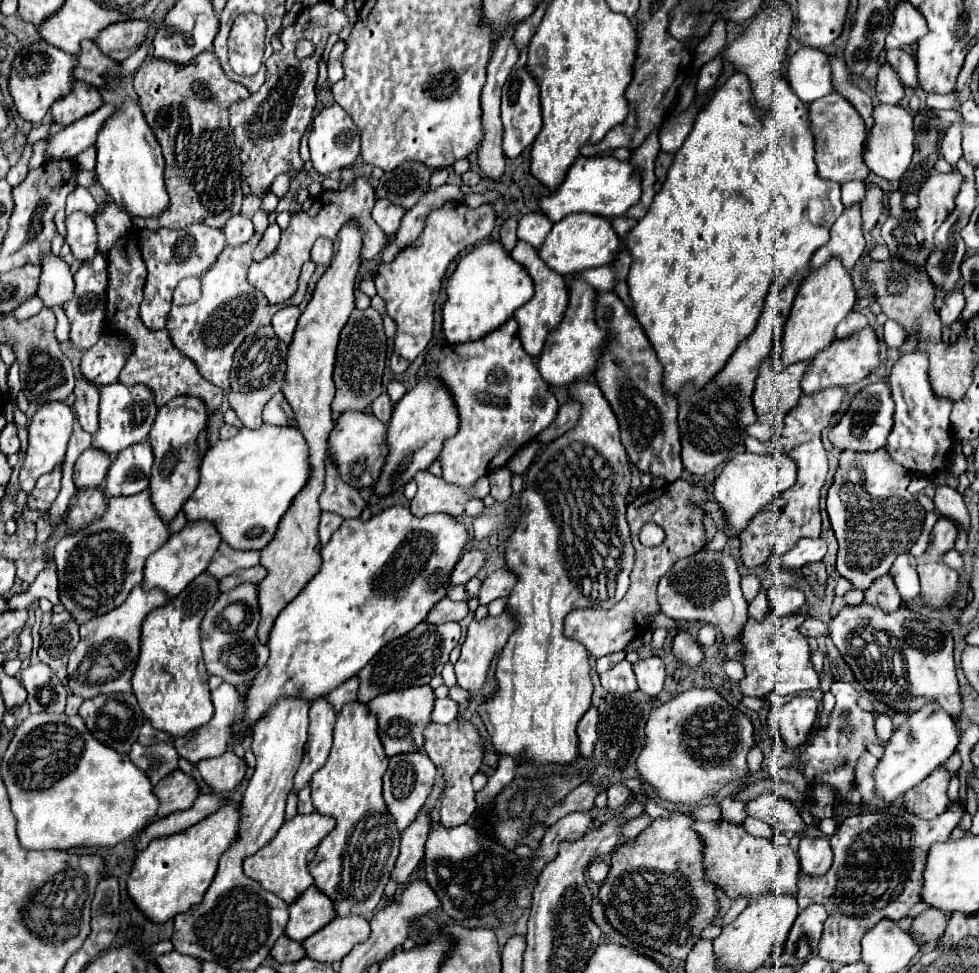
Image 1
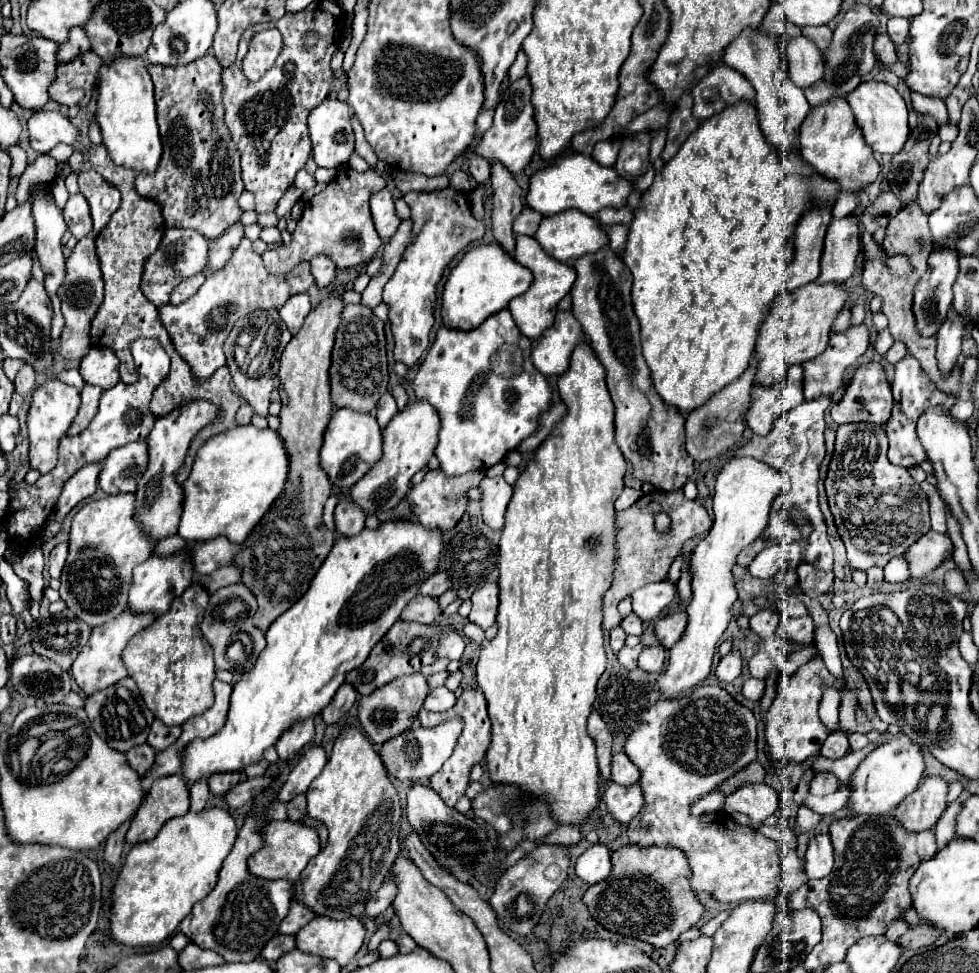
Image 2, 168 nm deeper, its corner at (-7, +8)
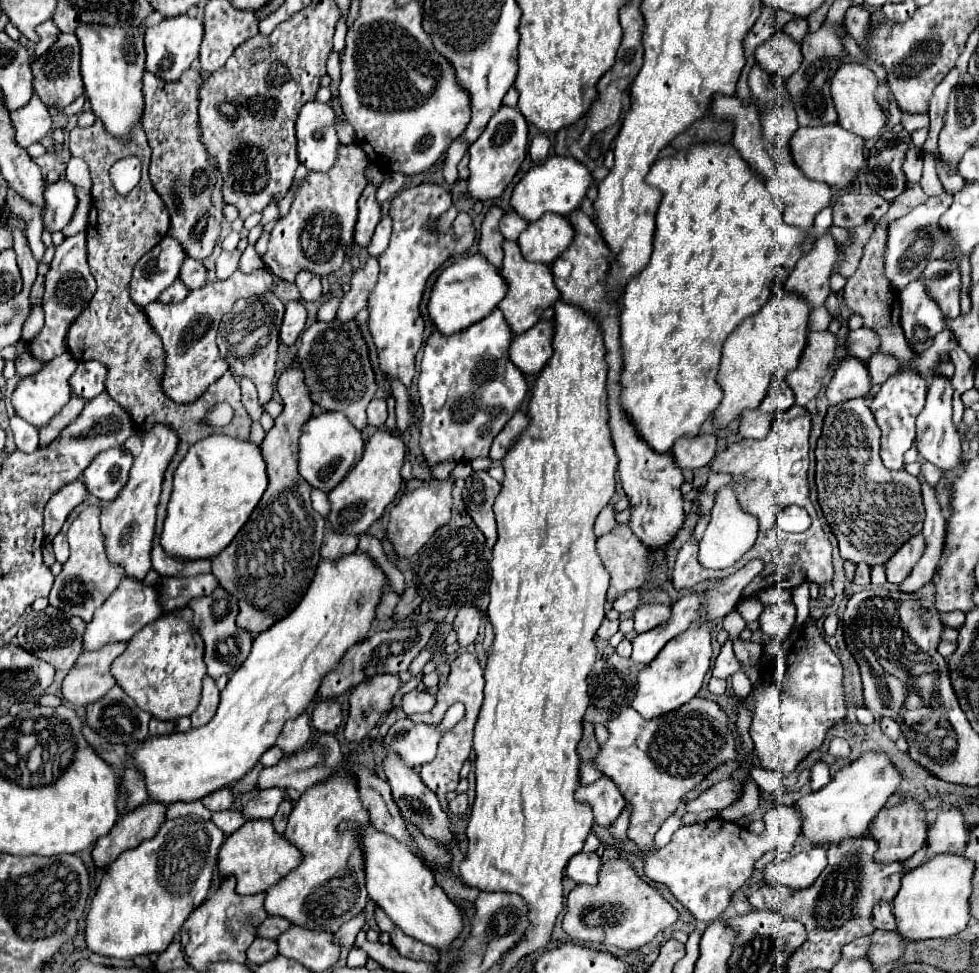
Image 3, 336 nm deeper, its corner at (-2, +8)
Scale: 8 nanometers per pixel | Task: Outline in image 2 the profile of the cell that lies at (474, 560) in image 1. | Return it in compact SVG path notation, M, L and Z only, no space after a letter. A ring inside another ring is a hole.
M436 572L432 578L428 578L428 580L422 584L420 594L440 596L440 594L444 594L450 586L452 586L452 576L450 576L448 572Z

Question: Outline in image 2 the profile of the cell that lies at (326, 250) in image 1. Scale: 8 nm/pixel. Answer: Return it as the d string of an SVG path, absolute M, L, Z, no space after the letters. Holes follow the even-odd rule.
M326 254L312 258L310 266L312 266L312 274L316 278L316 286L328 286L334 280L336 264L332 264L332 258L328 258Z

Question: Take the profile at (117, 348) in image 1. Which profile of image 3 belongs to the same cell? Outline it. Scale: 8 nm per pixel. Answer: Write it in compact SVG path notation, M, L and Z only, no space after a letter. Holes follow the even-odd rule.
M96 360L78 362L77 370L71 376L71 392L83 400L93 400L105 390L107 369Z

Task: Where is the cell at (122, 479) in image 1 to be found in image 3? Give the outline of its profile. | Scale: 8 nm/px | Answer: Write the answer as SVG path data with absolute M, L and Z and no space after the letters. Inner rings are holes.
M125 448L105 450L97 454L83 472L83 484L89 494L97 496L103 502L117 498L119 490L127 484L127 474L131 468L131 454Z

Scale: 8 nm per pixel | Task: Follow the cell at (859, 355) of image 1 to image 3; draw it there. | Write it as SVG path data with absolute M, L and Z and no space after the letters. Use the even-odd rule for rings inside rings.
M809 332L807 350L799 366L785 376L785 382L795 394L795 404L805 406L821 388L823 376L835 356L835 336L829 332Z

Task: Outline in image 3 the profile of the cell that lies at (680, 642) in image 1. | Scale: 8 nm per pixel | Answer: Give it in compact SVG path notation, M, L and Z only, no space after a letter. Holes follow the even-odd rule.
M641 604L639 610L635 610L635 632L643 634L647 630L653 630L655 626L663 624L671 616L671 606L665 604Z

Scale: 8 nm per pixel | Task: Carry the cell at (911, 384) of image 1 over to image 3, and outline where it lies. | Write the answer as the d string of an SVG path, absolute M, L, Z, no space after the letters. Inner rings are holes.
M901 370L891 380L887 380L881 390L871 398L871 412L875 416L877 426L881 428L881 460L889 470L903 468L903 454L913 446L915 440L915 418L925 406L927 380L909 370Z

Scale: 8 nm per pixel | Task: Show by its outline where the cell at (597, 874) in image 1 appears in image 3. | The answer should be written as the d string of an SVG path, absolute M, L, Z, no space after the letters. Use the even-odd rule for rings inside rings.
M579 852L569 860L565 874L577 884L595 884L599 868L601 868L601 860L595 852L591 852L591 854Z

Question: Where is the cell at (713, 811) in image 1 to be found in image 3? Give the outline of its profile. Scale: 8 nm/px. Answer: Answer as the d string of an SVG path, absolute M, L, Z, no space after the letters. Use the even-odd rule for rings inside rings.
M605 776L589 786L579 786L579 790L575 792L575 800L589 802L591 812L595 816L595 824L599 826L609 826L625 806L621 792Z

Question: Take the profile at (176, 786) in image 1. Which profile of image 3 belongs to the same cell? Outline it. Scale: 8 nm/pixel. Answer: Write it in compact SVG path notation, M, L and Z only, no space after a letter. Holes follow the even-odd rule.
M147 802L137 806L127 816L121 816L109 834L101 836L91 852L97 868L107 868L125 850L139 846L143 840L151 840L161 822L165 822L165 806L159 802Z

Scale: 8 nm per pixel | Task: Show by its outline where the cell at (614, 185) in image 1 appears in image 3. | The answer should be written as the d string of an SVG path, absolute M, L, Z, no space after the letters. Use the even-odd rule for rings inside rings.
M551 156L541 164L535 164L523 178L521 182L515 186L513 194L511 194L511 208L521 216L527 218L527 222L533 222L539 218L539 214L545 212L553 212L553 214L561 214L561 216L569 216L573 210L579 208L581 200L587 194L587 188L593 186L593 178L591 172L577 162L575 158L567 158L567 156Z

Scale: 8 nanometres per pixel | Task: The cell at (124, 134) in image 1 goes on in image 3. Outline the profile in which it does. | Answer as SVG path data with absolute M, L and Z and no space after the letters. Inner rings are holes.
M79 26L75 32L81 44L81 76L85 94L91 100L93 114L113 136L127 140L135 124L141 122L143 92L141 76L145 72L143 34L135 26Z

